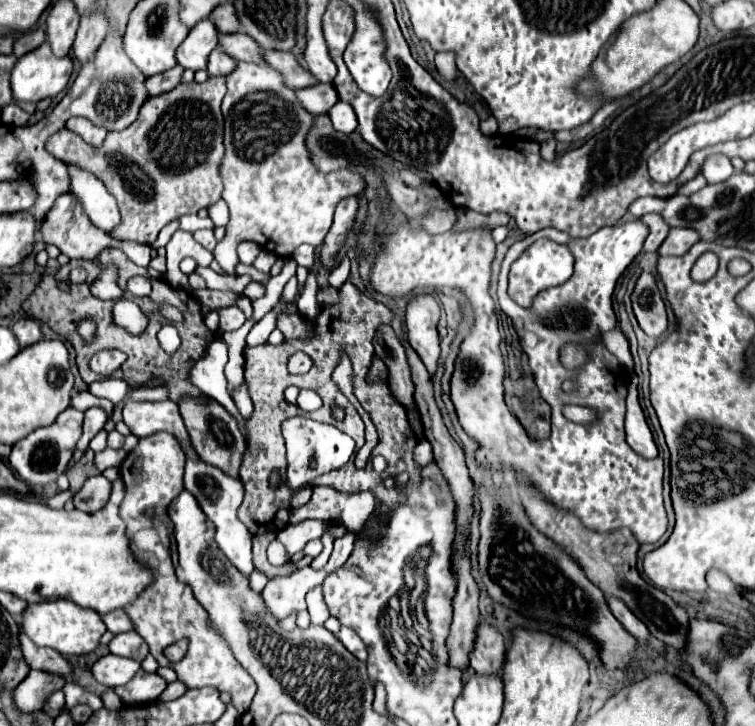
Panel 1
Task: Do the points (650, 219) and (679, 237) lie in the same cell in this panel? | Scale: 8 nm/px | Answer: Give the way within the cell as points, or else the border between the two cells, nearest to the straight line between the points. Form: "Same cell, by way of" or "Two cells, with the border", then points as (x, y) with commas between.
Two cells, with the border (657, 252), (658, 248), (660, 248), (660, 246), (662, 245), (662, 242), (664, 242), (664, 240), (666, 240), (666, 238), (668, 237), (671, 227)

